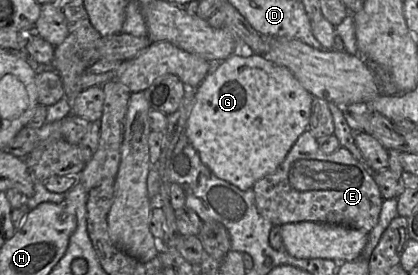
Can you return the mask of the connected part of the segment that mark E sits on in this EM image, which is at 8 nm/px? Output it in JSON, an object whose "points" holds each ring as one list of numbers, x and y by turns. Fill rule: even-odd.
{"points":[[308,129,298,137,278,168,254,184,253,191,258,212,274,226,314,221,345,225,368,233,378,221,383,201,373,177,348,149,340,146,332,153,324,153]]}

